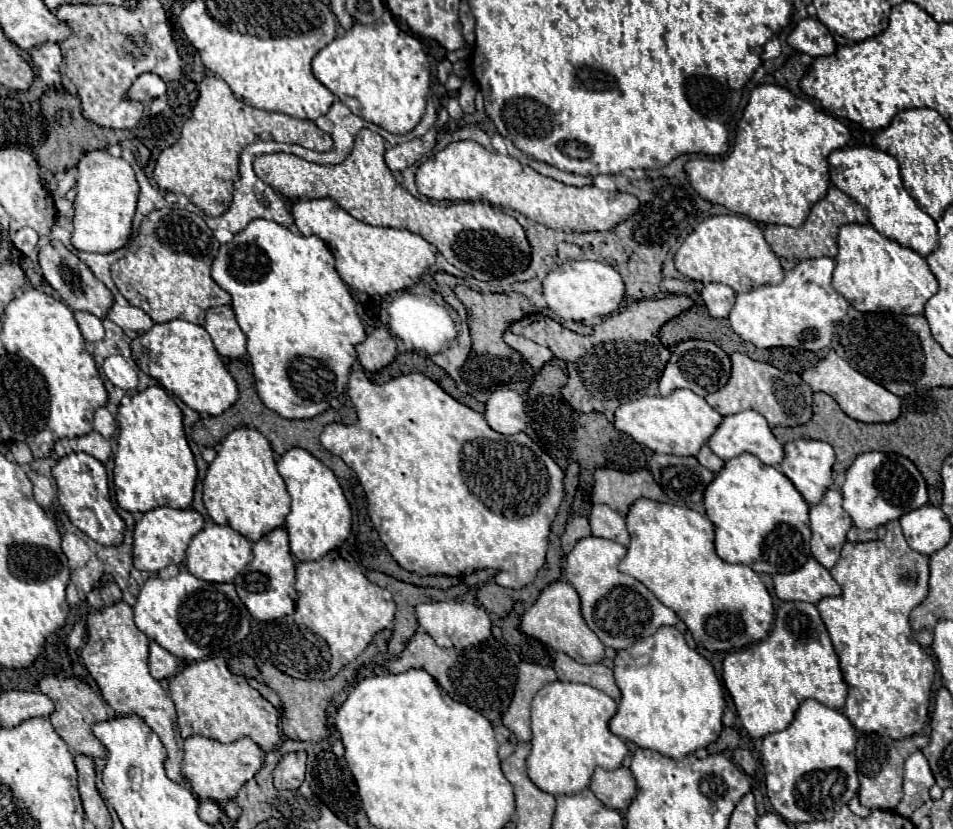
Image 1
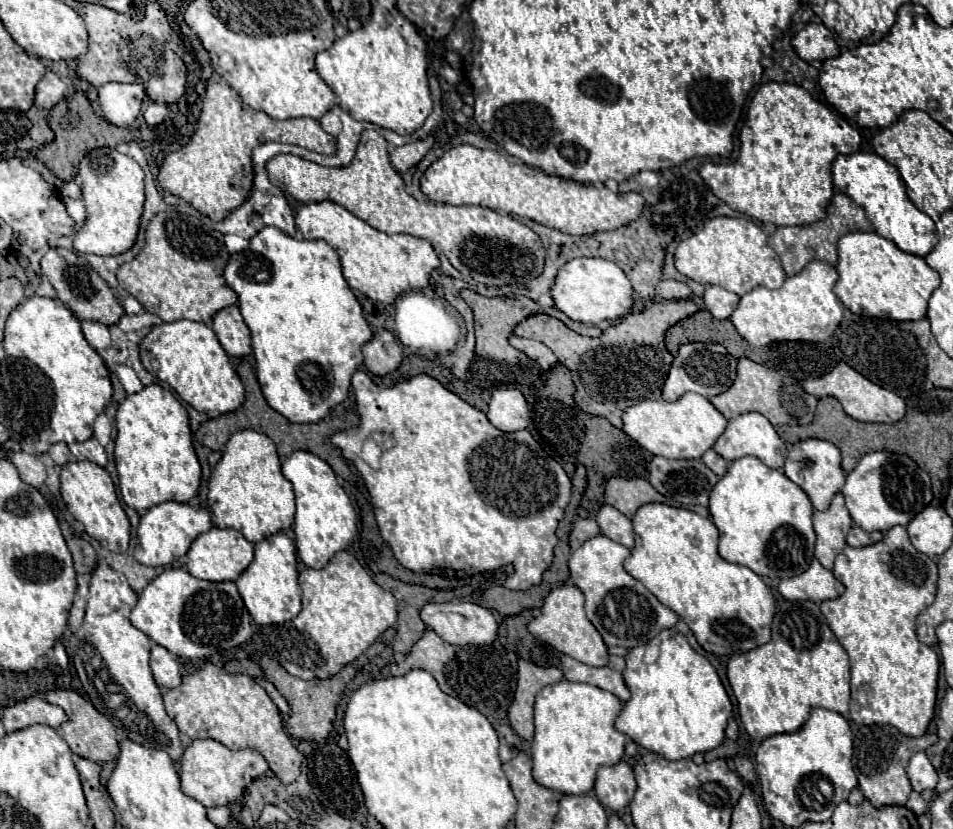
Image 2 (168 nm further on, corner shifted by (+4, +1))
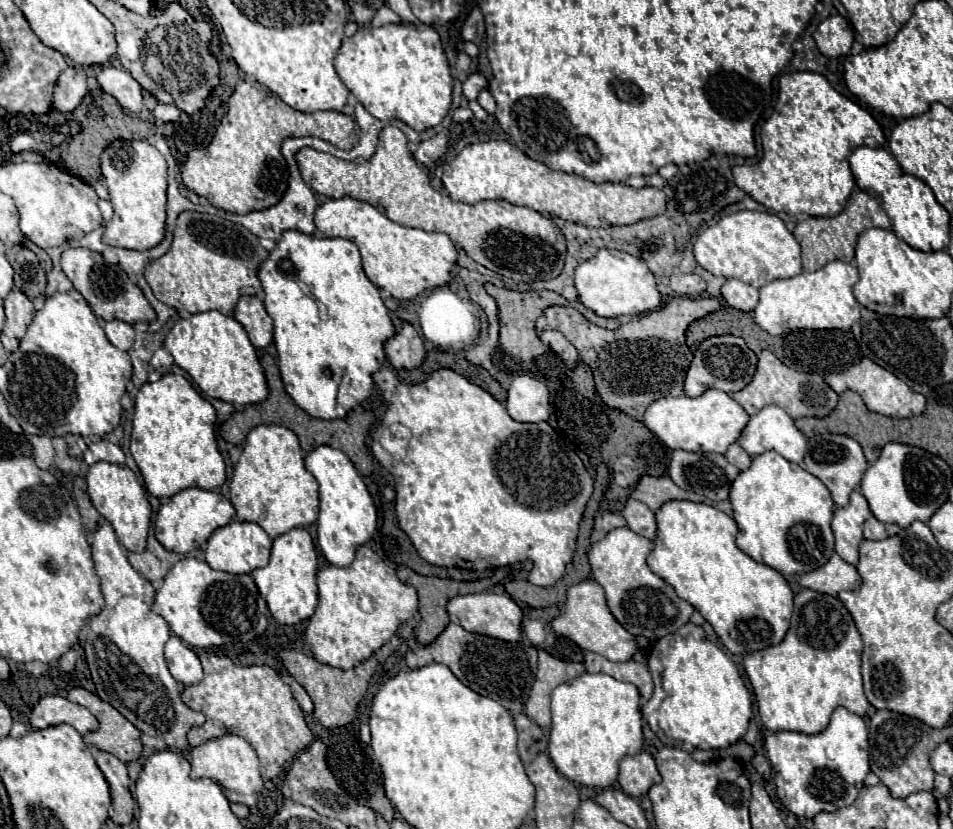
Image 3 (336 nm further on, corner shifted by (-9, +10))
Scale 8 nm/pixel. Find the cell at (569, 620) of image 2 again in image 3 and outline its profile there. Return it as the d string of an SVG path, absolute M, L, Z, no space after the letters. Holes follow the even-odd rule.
M582 580L582 582L578 582L578 584L568 588L564 614L560 614L558 618L552 620L552 628L554 628L556 634L566 636L572 642L576 642L582 650L590 650L590 652L602 654L604 658L608 658L612 662L630 660L632 654L638 650L634 636L628 634L628 630L624 630L614 620L614 616L608 612L604 590L594 580Z

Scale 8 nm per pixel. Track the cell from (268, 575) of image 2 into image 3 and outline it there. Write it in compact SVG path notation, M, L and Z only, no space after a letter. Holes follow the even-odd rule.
M292 528L286 534L274 538L268 566L256 568L250 576L254 578L260 596L266 600L272 618L282 624L296 624L308 620L316 610L318 604L316 572L318 572L318 556L312 536L304 528Z

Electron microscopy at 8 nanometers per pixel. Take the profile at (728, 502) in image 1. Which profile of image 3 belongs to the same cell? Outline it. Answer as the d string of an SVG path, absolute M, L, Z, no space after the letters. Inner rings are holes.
M774 450L754 456L750 468L736 476L730 488L730 504L738 524L738 548L780 574L816 570L834 552L834 534L830 530L834 502L828 488Z

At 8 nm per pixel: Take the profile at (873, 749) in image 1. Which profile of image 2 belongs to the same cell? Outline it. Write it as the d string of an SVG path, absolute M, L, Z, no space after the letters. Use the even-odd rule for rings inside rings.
M865 725L865 727L859 727L853 743L855 743L853 767L859 779L859 789L871 801L871 805L873 807L905 805L909 799L909 793L913 791L911 781L905 773L905 767L911 755L917 751L911 745L911 737L899 733L891 725Z

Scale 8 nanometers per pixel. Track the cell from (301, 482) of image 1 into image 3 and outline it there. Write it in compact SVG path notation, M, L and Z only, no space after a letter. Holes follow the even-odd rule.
M318 446L306 456L304 464L306 464L306 470L318 480L318 486L320 486L318 490L320 512L316 520L318 546L330 564L350 566L358 546L368 542L376 532L376 524L378 524L376 506L366 490L366 484L356 472L354 464L342 450L336 450L330 446Z

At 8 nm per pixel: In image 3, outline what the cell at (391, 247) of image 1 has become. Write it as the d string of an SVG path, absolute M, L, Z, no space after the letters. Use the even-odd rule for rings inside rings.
M348 196L338 200L330 198L320 204L314 212L314 224L330 238L338 236L352 240L362 254L362 266L370 282L388 290L396 300L410 300L426 288L444 286L450 280L450 270L458 258L458 252L446 234L400 226L368 202Z

